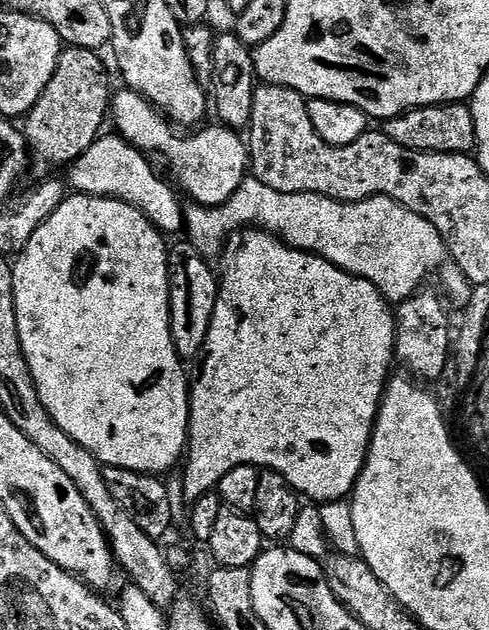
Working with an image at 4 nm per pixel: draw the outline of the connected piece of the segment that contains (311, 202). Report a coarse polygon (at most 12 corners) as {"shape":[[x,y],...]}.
{"shape":[[273,191],[191,203],[200,247],[249,228],[373,283],[388,303],[473,286],[437,227],[388,197]]}

